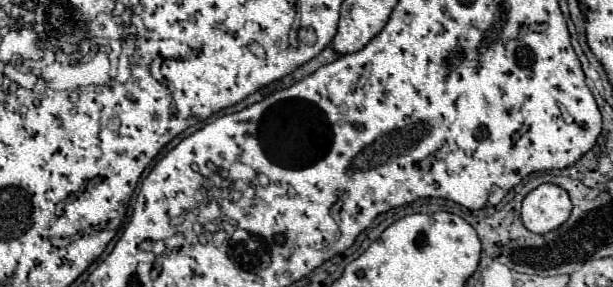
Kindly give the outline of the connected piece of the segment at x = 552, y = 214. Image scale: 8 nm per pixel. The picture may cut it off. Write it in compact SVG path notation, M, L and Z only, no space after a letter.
M541 184L531 190L521 208L521 220L527 230L535 234L559 228L571 214L569 194L555 184Z

